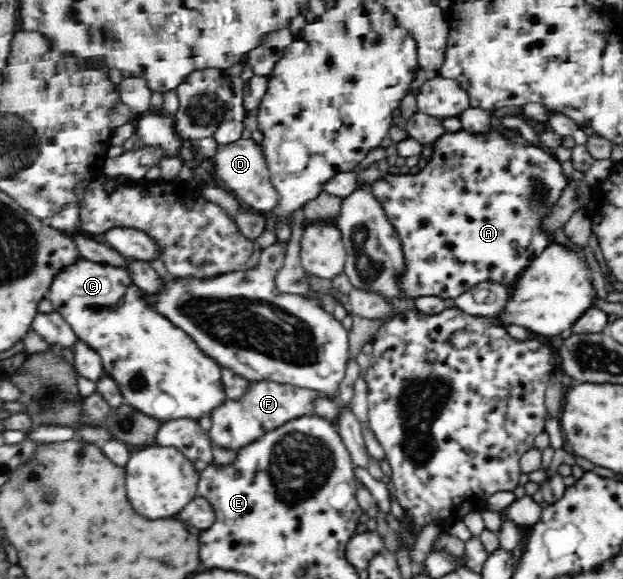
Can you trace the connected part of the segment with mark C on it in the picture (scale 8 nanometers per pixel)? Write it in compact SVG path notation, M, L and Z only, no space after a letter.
M79 257L75 263L63 267L63 271L59 269L59 271L53 275L47 297L52 303L54 311L63 316L63 319L65 319L65 321L73 328L75 335L87 343L87 345L90 345L92 349L100 355L102 364L104 365L104 371L117 382L117 385L121 390L123 402L130 405L130 407L133 407L136 411L139 411L161 423L175 419L191 419L192 421L199 422L202 418L208 417L208 414L211 419L213 411L219 409L221 404L227 403L226 389L223 385L221 370L219 365L217 365L217 362L215 362L213 358L203 354L203 352L199 350L199 346L191 340L191 336L187 335L187 332L183 332L183 330L177 328L175 324L165 320L163 316L153 312L153 310L147 306L145 292L140 287L133 284L131 276L127 274L125 269L109 265L108 263L97 263Z

